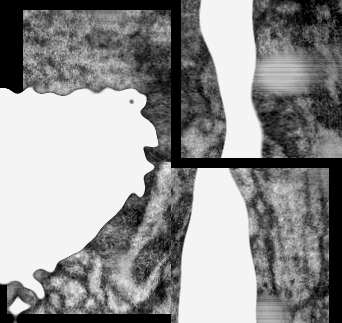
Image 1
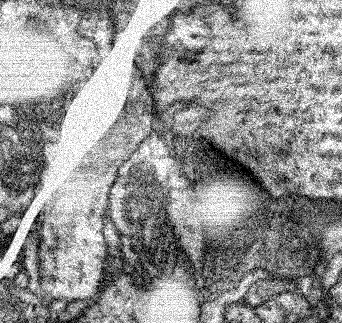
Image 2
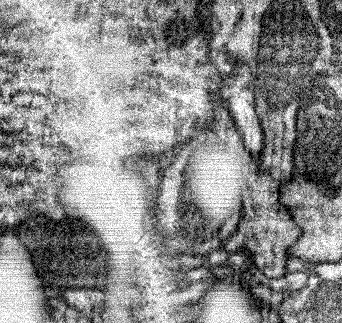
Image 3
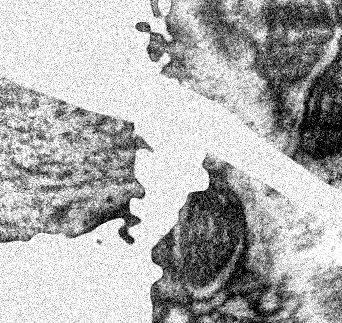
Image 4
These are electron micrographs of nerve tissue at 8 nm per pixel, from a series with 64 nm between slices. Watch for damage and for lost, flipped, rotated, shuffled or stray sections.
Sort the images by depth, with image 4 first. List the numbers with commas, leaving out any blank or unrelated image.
4, 3, 2, 1

